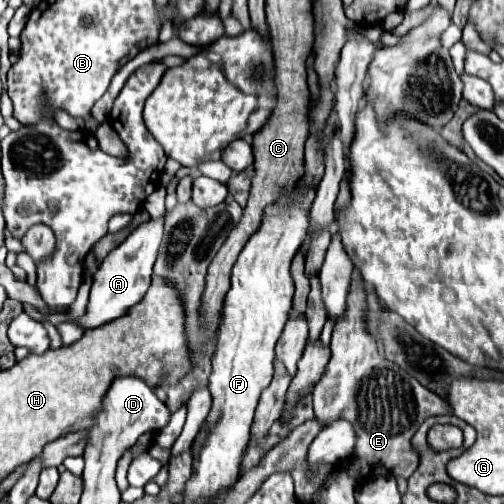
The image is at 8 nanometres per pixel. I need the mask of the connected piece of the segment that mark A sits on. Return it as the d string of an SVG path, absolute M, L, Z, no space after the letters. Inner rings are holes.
M165 215L158 219L150 219L149 222L141 224L137 230L133 230L125 242L121 242L115 250L109 252L109 256L103 260L99 270L93 276L91 296L87 304L87 312L81 318L69 318L59 316L59 322L71 322L77 324L83 332L91 328L99 328L107 322L113 322L127 314L131 306L135 306L143 294L147 292L147 286L151 284L151 270L157 258L157 250L161 244L161 236L164 234Z

